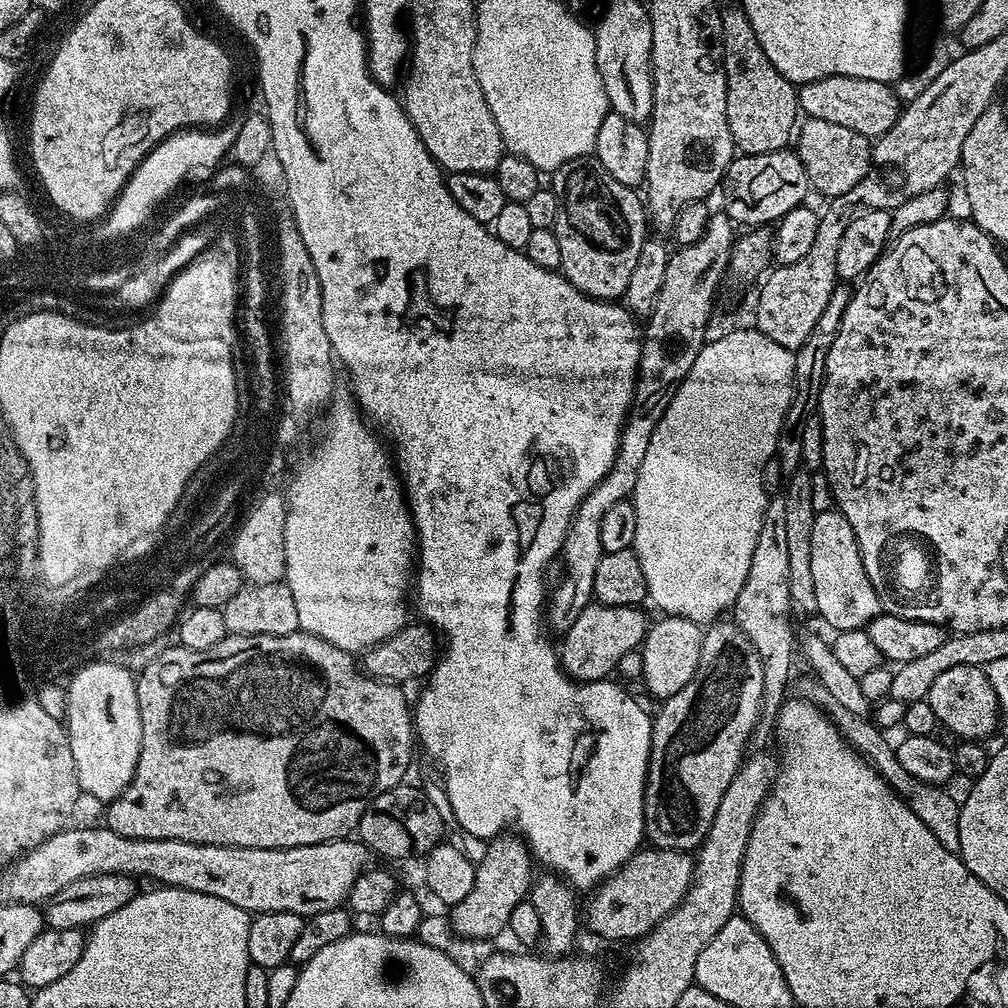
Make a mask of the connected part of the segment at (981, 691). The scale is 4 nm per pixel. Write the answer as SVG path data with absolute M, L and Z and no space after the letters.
M954 666L954 670L946 670L946 674L940 675L930 686L927 700L930 706L934 706L936 723L941 729L953 732L960 740L975 740L977 742L987 741L987 736L995 730L996 724L1001 723L1000 703L994 694L994 686L990 686L990 678L984 668L974 666Z

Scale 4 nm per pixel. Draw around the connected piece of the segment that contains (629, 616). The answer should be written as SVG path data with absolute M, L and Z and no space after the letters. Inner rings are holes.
M590 603L578 614L574 626L563 633L558 644L558 664L571 679L577 682L602 680L616 672L622 654L637 651L644 643L644 636L649 630L650 620L640 613L639 607L606 606Z

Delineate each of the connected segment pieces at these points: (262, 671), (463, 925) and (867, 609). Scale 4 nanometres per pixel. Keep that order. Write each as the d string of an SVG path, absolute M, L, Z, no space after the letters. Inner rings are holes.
M309 632L271 636L224 636L210 650L190 650L173 646L160 652L136 676L138 710L142 714L142 750L134 778L116 800L107 805L107 827L126 838L181 840L214 846L243 848L293 848L345 839L355 833L368 803L378 794L401 783L412 764L414 712L399 683L378 680L358 667L353 653L342 650Z
M501 834L487 841L484 856L476 864L474 886L462 902L451 905L450 921L457 936L492 940L507 929L514 906L529 899L534 883L534 857L525 841L516 834ZM512 835L512 836L508 836Z
M839 510L816 513L814 534L810 534L810 571L814 577L814 598L818 598L816 612L832 627L832 630L845 632L855 628L864 628L874 617L881 615L880 596L866 574L858 538L854 538L854 530L850 522L846 522L846 518Z

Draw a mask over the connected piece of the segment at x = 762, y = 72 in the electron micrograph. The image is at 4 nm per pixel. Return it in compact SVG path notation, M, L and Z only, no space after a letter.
M725 3L720 9L720 17L722 18L722 30L724 31L722 43L724 45L724 69L726 70L726 118L730 122L730 134L732 135L732 143L745 156L753 156L754 154L766 154L767 152L777 152L783 148L789 147L793 143L794 133L798 128L798 113L800 112L800 101L798 99L797 85L791 84L787 78L777 70L774 62L770 62L770 58L766 58L766 54L762 50L762 42L758 42L758 34L754 34L754 26L750 26L750 18L746 14L743 3L736 4Z

